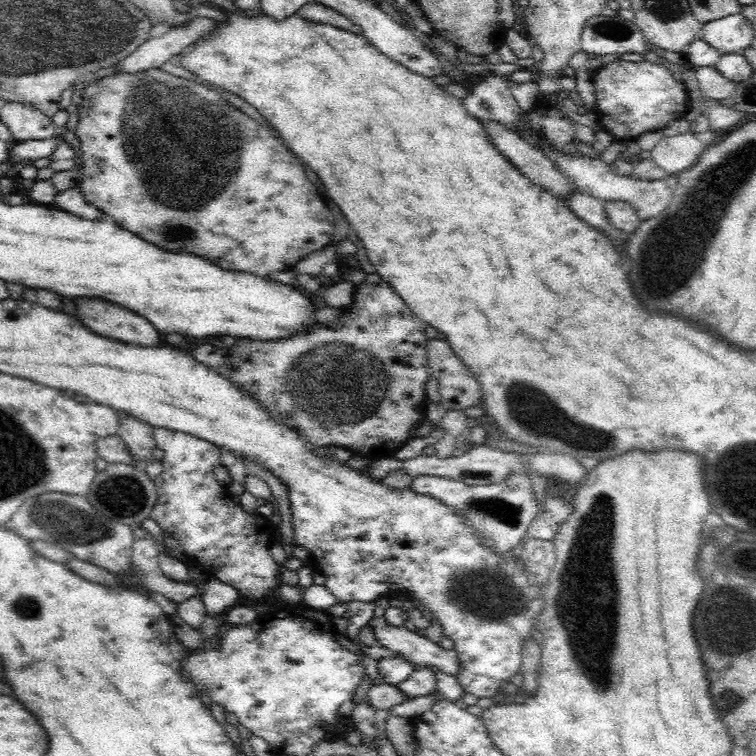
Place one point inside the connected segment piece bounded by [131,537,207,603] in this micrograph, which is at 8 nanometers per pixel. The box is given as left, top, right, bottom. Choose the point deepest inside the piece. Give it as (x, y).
(145, 555)

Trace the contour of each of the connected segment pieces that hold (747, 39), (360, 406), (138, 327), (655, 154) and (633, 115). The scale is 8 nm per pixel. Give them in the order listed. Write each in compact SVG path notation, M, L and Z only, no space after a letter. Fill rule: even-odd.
M742 12L703 24L701 38L721 54L740 53L752 47L754 31Z
M377 273L356 284L354 292L354 302L340 308L336 328L314 322L308 330L292 338L284 338L282 342L252 342L242 338L230 348L200 344L194 348L192 355L198 362L230 379L236 387L248 391L248 395L262 403L278 421L296 429L312 446L342 446L354 455L372 460L394 457L399 448L414 438L414 426L424 420L428 398L424 386L431 375L426 354L429 340L426 340L424 331L428 324L417 317L390 283Z
M78 298L76 316L86 328L96 334L114 338L113 341L147 348L160 347L158 344L164 342L164 336L147 318L112 302L96 298Z
M690 131L664 137L650 151L650 159L661 169L678 175L697 163L706 147Z
M618 58L595 70L592 81L597 122L613 138L637 139L648 131L664 129L672 120L691 117L690 100L682 81L657 62L631 62Z

